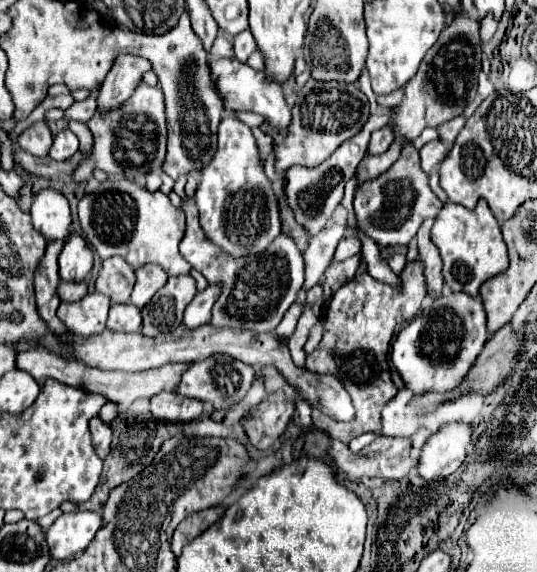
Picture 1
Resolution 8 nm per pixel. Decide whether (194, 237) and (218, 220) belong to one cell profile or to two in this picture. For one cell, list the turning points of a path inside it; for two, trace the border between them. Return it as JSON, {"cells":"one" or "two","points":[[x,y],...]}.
{"cells":"two","points":[[192,199],[198,206],[200,223],[208,239],[234,257],[262,253],[281,234]]}

